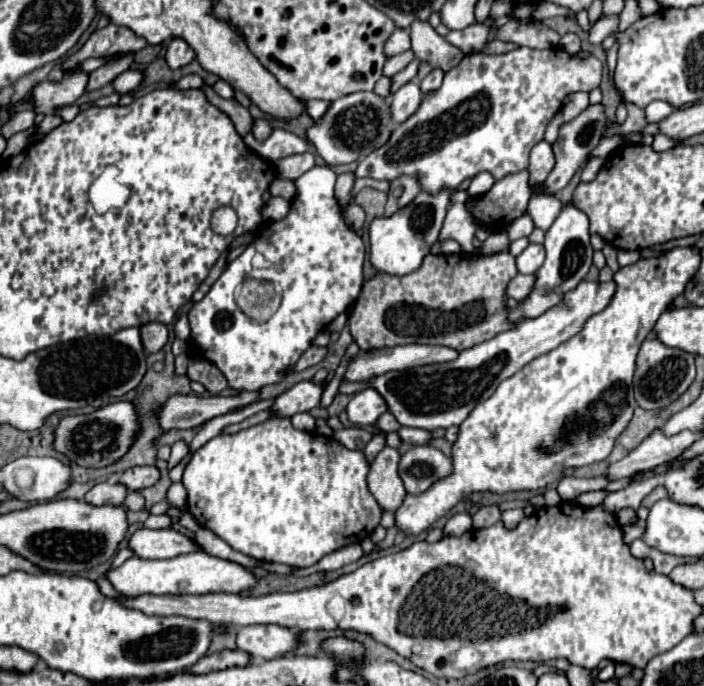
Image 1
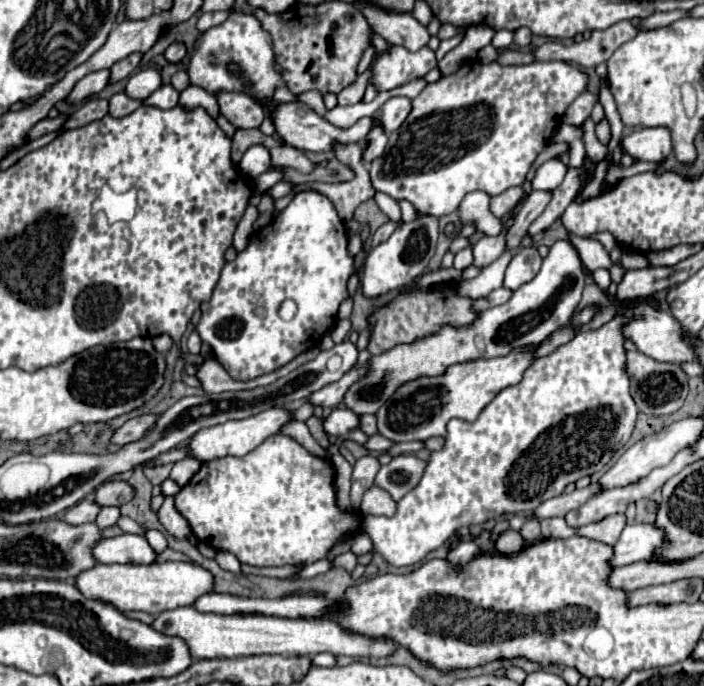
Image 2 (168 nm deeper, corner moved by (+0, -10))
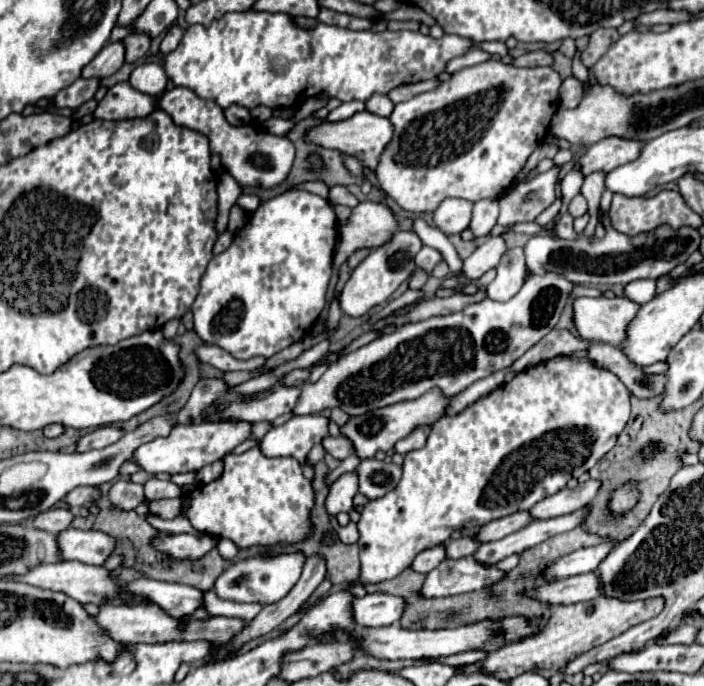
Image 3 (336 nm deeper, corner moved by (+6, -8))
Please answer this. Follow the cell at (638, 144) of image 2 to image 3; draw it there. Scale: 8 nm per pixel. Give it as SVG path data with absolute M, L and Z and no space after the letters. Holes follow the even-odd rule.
M606 137L592 145L588 153L576 163L584 175L592 171L612 171L628 161L640 157L640 149L644 147L642 141L624 141L622 137Z

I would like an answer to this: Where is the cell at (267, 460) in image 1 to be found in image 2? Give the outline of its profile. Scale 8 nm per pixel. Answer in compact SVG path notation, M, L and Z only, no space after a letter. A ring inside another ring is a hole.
M272 435L244 457L222 457L204 463L186 487L176 495L176 509L188 519L192 533L212 549L230 551L252 567L282 567L324 559L344 533L362 529L362 517L342 513L336 505L334 467L328 459L310 455L298 441Z

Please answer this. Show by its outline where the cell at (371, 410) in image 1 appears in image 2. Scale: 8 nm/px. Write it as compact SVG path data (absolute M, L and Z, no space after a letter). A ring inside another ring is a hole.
M346 407L334 409L328 417L322 419L322 429L328 437L342 437L356 427L358 427L358 415L354 415L352 411L346 411Z

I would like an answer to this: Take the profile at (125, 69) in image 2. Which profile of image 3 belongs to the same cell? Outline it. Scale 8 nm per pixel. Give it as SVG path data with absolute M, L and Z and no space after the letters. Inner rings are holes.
M132 33L124 39L124 47L126 47L126 63L134 63L136 59L144 57L144 53L148 51L150 47L150 37L148 35L138 35L138 33Z

